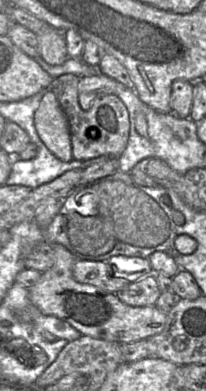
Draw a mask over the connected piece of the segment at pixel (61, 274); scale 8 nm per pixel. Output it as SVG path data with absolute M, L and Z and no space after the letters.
M49 244L53 256L53 265L41 273L35 285L28 288L30 301L43 314L55 316L82 335L115 343L130 343L150 338L161 333L166 325L167 314L160 311L156 305L145 307L132 307L120 301L114 293L107 293L93 285L78 283L73 277L74 256L61 244Z

